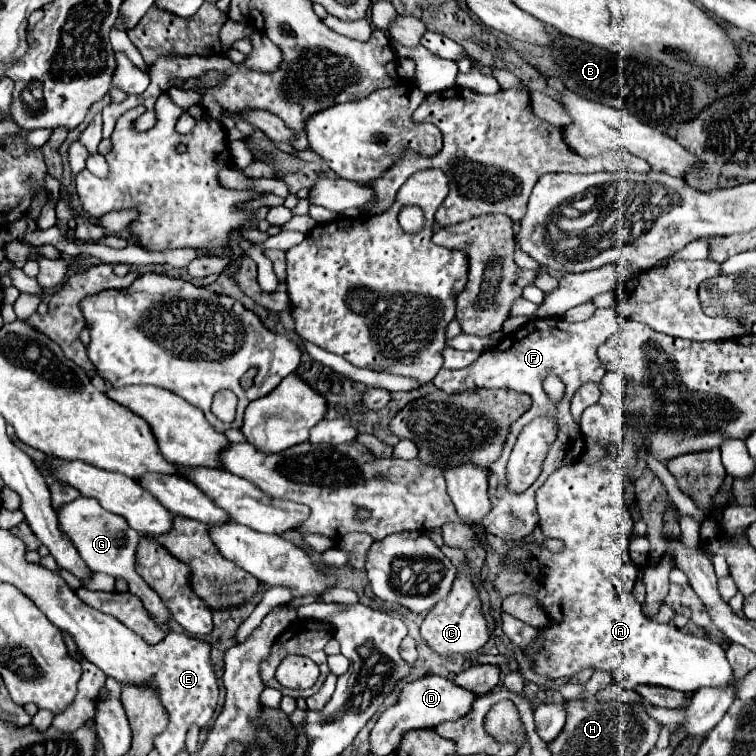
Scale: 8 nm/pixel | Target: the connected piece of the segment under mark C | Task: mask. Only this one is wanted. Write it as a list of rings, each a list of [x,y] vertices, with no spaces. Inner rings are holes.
[[[465,564],[461,568],[457,580],[453,582],[453,588],[451,588],[453,592],[445,600],[435,604],[435,608],[425,616],[425,620],[421,624],[421,638],[427,642],[427,646],[433,652],[437,652],[443,658],[479,652],[485,646],[485,642],[489,640],[487,622],[481,614],[479,588],[473,584],[473,580],[475,580],[475,576],[471,574],[471,568]]]

